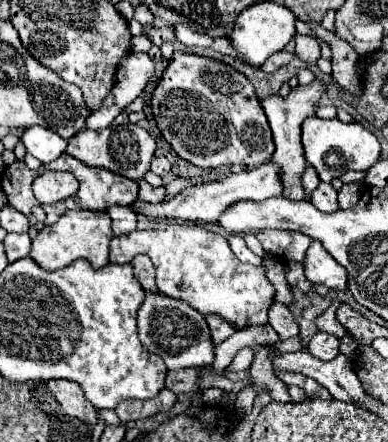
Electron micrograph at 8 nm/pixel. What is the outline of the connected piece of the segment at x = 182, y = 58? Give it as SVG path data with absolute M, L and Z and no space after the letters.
M175 51L151 99L153 115L175 153L203 169L219 165L259 167L275 151L273 133L249 79L231 65Z

